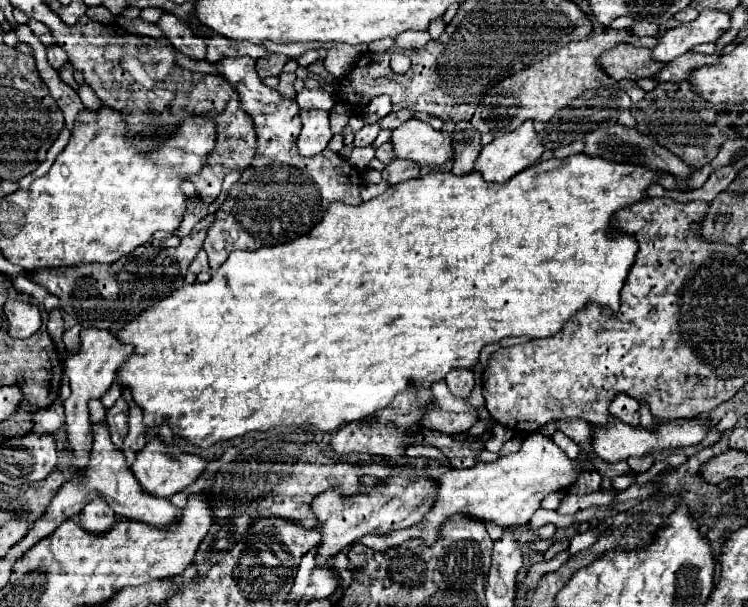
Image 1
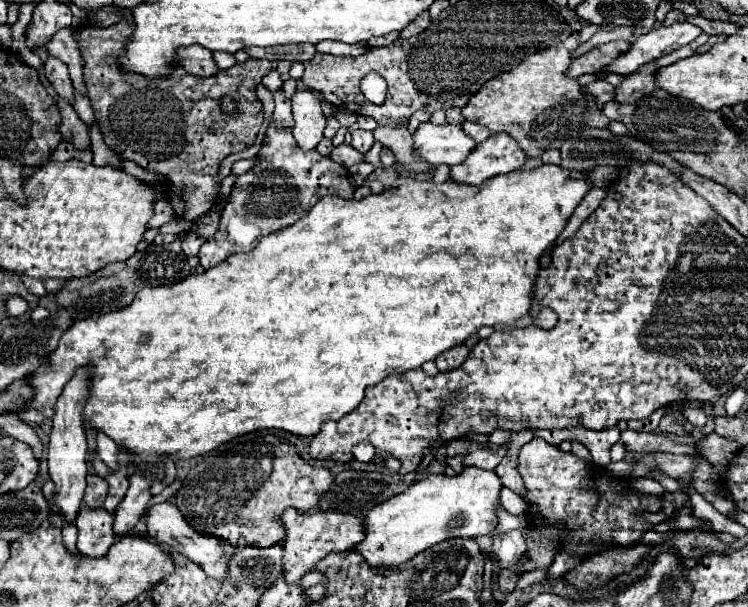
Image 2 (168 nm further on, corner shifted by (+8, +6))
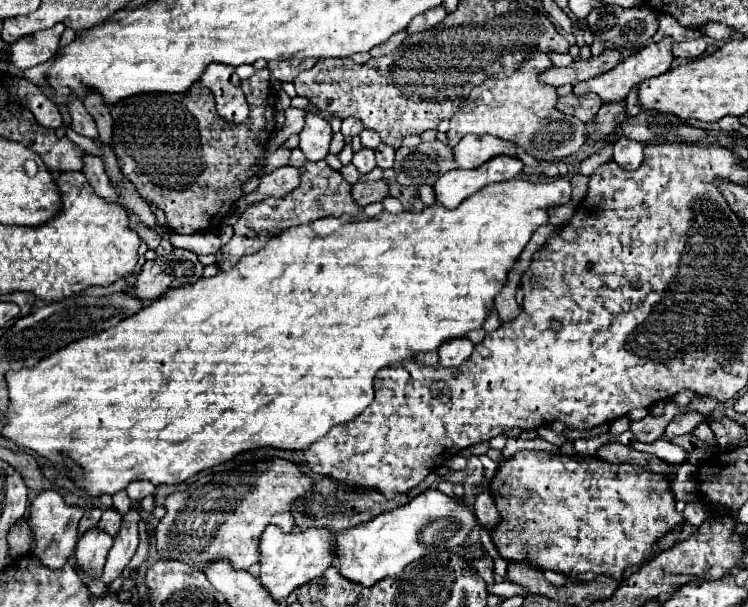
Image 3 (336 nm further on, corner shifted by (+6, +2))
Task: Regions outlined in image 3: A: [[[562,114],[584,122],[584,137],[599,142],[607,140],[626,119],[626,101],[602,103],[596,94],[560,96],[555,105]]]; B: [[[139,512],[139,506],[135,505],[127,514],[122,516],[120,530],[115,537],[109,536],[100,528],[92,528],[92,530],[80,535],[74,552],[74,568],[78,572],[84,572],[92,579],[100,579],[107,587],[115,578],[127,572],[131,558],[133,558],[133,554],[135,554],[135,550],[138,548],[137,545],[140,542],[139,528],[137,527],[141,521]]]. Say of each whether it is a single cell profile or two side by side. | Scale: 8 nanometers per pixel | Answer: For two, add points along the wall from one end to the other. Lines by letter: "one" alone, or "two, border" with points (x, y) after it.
A: two, border (602, 103), (594, 117), (584, 123)
B: two, border (114, 537), (106, 553), (100, 579)

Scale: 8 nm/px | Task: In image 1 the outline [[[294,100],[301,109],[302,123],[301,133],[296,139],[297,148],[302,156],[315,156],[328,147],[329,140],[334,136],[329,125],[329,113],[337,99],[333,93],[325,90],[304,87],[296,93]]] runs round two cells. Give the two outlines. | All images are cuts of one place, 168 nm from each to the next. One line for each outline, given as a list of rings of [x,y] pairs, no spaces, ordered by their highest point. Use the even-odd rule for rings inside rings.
[[[303,88],[301,92],[296,93],[295,102],[297,102],[300,109],[322,109],[331,111],[333,105],[336,104],[336,97],[333,93],[326,92],[325,90],[309,90]]]
[[[301,109],[302,130],[296,139],[297,148],[302,156],[315,156],[328,147],[334,134],[330,129],[330,111],[322,109]]]

